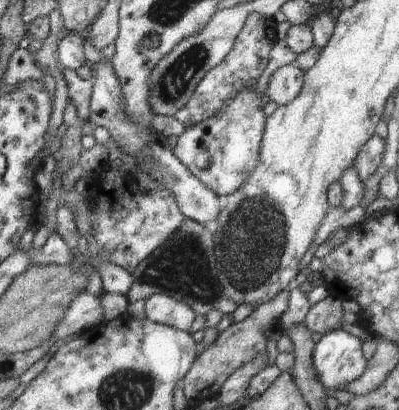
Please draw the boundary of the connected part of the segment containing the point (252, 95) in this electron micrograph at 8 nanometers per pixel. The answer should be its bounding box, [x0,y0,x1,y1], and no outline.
[172,87,266,195]

